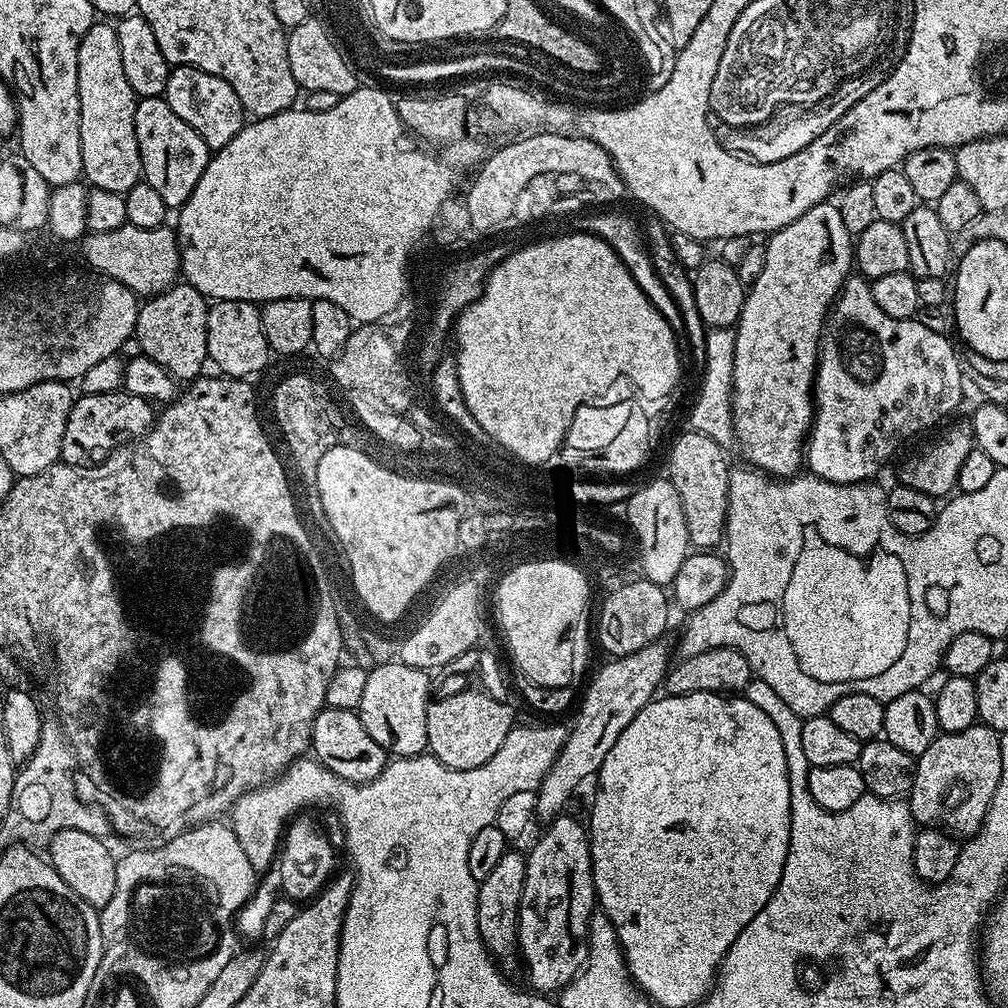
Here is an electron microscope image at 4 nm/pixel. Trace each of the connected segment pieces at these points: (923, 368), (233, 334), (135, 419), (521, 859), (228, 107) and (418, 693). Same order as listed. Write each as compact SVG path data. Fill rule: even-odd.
M859 274L849 275L844 281L843 289L836 297L836 303L830 309L826 321L824 335L820 346L820 363L816 365L816 383L814 385L814 415L812 417L812 431L806 441L806 468L813 476L821 476L824 480L839 484L863 484L871 481L884 468L884 463L907 442L911 436L940 424L960 404L964 396L964 382L966 386L966 372L960 369L960 360L956 357L956 348L951 344L949 337L942 333L934 333L919 323L916 318L899 320L890 318L890 314L882 311L882 306L874 302L871 283Z
M217 300L208 309L206 318L208 359L228 378L252 378L268 364L270 349L262 330L260 308L250 300Z
M121 390L106 394L80 394L72 401L62 437L60 460L66 464L83 465L95 452L111 453L140 439L154 423L153 405L148 400Z
M509 850L502 854L494 871L479 881L476 889L476 913L478 914L478 930L484 947L497 961L517 963L518 929L520 926L520 899L526 886L526 866L528 861L525 853Z
M177 64L169 71L168 81L164 87L164 101L206 142L209 150L226 146L238 130L242 130L246 123L246 113L242 102L238 102L238 94L230 90L230 82L222 82L214 74L206 74L201 68L191 68L185 64Z
M399 662L377 663L366 678L366 691L358 715L366 734L378 742L384 751L396 758L421 755L427 749L426 710L430 703L428 696L429 673L422 668L411 668Z

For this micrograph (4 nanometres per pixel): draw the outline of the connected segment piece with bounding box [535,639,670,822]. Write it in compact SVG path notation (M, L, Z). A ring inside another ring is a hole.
M658 639L653 644L642 646L642 650L634 650L634 654L609 659L609 664L602 665L593 674L584 692L584 701L579 701L576 725L568 728L568 736L554 766L550 766L535 791L537 821L551 822L569 807L574 786L578 786L581 778L599 773L606 754L610 754L614 742L618 742L618 734L622 734L622 730L626 730L626 726L630 726L636 715L661 691L664 678L670 671L668 648L664 643L663 639Z

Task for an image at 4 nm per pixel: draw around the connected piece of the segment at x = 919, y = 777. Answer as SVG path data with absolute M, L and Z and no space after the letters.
M979 722L971 724L966 730L940 732L921 756L916 757L914 786L906 803L917 825L939 826L957 838L971 838L976 835L990 810L994 790L998 790L998 778L1002 778L1000 733Z

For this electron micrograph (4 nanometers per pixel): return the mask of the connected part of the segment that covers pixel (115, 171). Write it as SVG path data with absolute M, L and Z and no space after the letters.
M94 22L90 30L86 30L82 46L78 46L82 176L91 187L125 193L141 183L144 167L138 150L138 134L134 134L137 99L136 91L126 82L115 27L108 22Z

